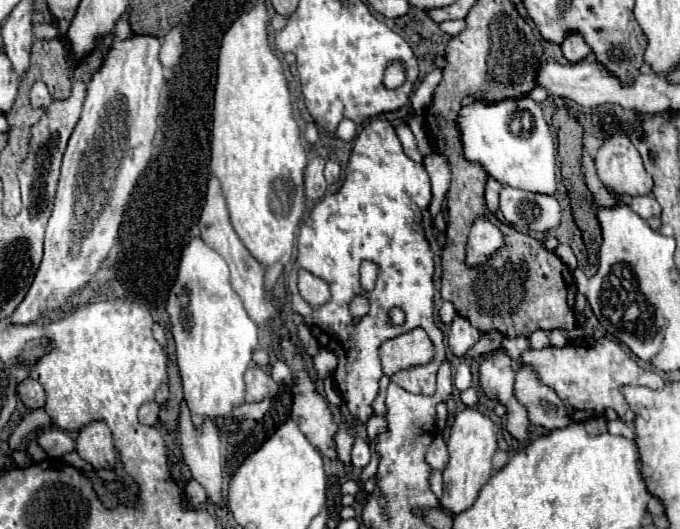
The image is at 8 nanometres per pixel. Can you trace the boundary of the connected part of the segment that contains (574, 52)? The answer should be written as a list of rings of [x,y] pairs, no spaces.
[[[570,31],[566,37],[564,37],[564,43],[560,45],[562,47],[562,53],[564,57],[570,61],[570,63],[576,63],[576,61],[582,61],[590,55],[590,47],[588,43],[584,43],[584,37],[576,31]]]

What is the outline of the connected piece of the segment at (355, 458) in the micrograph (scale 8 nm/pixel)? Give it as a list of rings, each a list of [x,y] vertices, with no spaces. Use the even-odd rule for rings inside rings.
[[[356,439],[354,443],[354,449],[352,449],[352,465],[356,469],[362,469],[366,467],[370,461],[370,447],[368,447],[368,441],[364,439]]]

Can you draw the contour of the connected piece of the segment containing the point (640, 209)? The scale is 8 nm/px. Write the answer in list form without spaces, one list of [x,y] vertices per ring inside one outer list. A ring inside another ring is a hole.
[[[642,195],[642,197],[632,197],[630,199],[630,207],[642,217],[642,219],[650,219],[654,215],[660,215],[660,205],[654,199],[654,195]]]

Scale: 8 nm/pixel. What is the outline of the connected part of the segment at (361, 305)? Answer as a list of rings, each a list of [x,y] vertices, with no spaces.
[[[362,295],[354,297],[354,299],[352,299],[352,303],[350,303],[352,321],[356,321],[356,323],[358,323],[358,321],[368,313],[368,309],[370,309],[370,303],[368,303],[368,299],[366,299],[366,297],[362,297]]]

